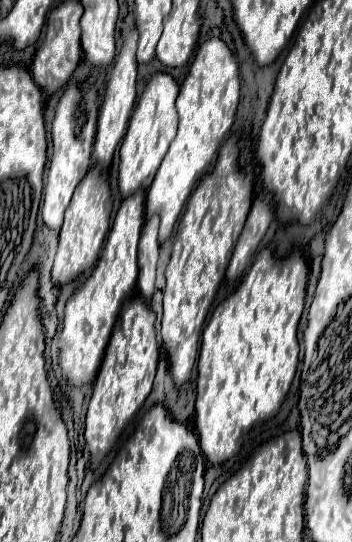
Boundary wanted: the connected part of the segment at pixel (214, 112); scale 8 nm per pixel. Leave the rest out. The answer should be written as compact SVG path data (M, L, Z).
M218 37L204 41L190 65L190 71L180 87L180 95L176 101L176 111L180 117L178 133L146 195L146 215L148 217L152 217L154 213L160 215L160 241L170 237L174 223L182 213L192 189L206 173L206 169L214 163L218 147L234 123L238 97L240 97L238 63L232 51Z

